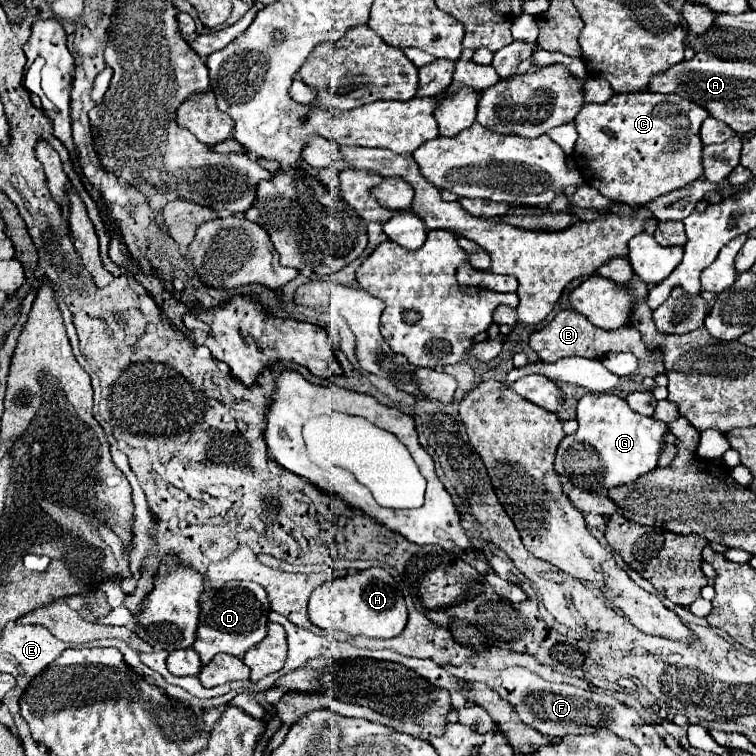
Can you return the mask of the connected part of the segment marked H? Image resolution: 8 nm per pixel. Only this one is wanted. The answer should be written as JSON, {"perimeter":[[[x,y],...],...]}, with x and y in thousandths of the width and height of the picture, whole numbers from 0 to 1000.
{"perimeter":[[[487,751],[421,775],[407,794],[407,817],[415,828],[429,833],[452,833],[458,839],[484,844],[521,844],[534,833],[540,807],[516,757],[508,751]]]}

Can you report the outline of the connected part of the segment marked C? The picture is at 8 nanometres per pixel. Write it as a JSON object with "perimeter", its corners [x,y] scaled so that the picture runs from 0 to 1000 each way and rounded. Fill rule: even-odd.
{"perimeter":[[[849,122],[849,124],[812,124],[799,138],[772,138],[770,148],[762,151],[762,172],[765,185],[759,196],[759,214],[772,241],[786,246],[796,259],[825,267],[831,272],[854,270],[876,257],[889,251],[905,249],[913,241],[929,233],[929,185],[926,185],[926,167],[939,153],[931,140],[915,138],[915,132],[894,124],[868,124],[868,122]]]}

